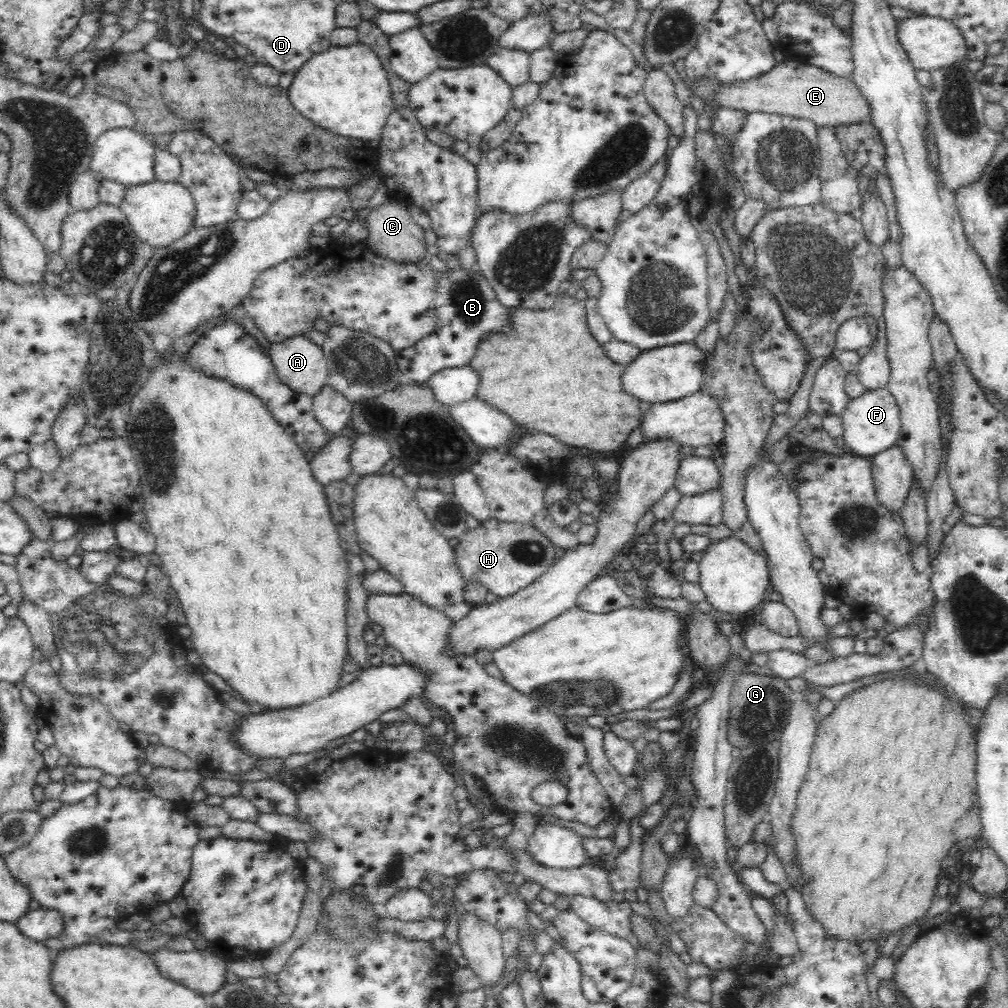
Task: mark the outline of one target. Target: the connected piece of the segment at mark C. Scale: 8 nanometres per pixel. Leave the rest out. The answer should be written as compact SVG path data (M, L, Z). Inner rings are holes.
M389 198L387 202L369 208L364 220L368 231L364 243L376 254L394 261L416 262L418 259L425 258L427 245L424 240L425 232L418 223L415 223L407 203Z

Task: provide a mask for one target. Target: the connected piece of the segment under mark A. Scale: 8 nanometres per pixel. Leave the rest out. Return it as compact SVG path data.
M305 336L271 343L267 354L280 380L300 393L314 396L327 384L329 366L322 348Z

